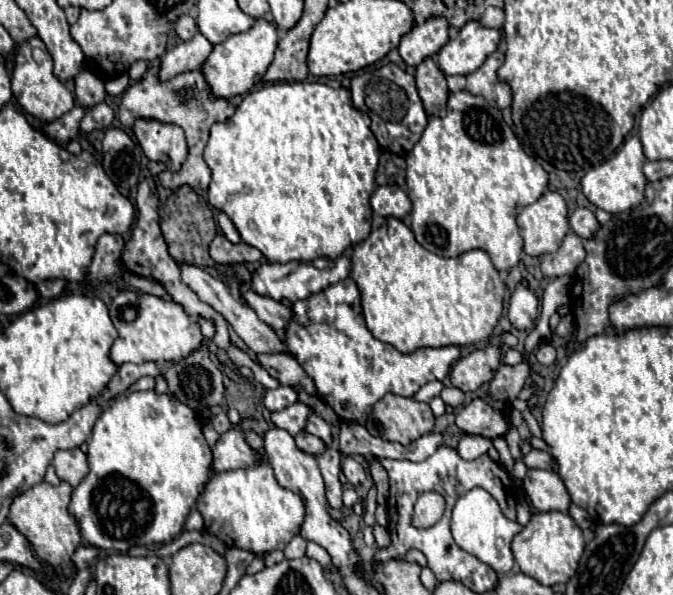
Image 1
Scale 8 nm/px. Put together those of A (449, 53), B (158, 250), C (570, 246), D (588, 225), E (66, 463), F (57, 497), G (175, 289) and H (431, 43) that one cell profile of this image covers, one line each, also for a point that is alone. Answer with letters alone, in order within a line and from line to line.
A
B G
C
D
E
F
H

